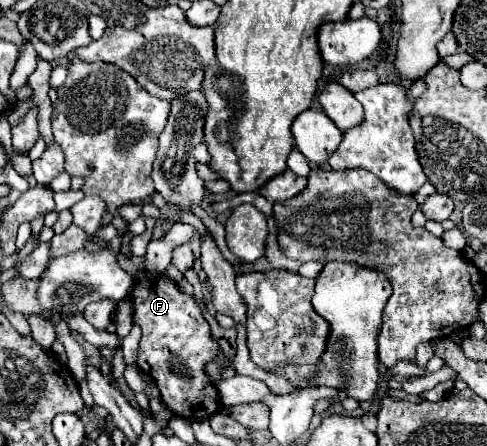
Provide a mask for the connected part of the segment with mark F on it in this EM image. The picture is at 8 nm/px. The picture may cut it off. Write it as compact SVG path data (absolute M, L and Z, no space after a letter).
M142 272L132 282L130 302L134 310L132 324L142 330L138 366L156 382L162 402L186 420L202 420L216 414L220 408L218 390L206 376L204 366L216 356L218 344L210 338L208 322L196 300L182 292L166 274Z

